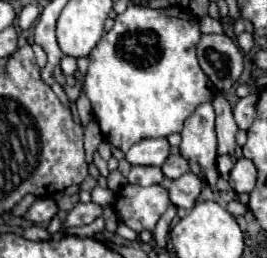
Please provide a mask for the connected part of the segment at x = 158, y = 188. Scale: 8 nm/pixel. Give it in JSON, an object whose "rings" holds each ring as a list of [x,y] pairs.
{"rings":[[[125,184],[117,192],[113,204],[121,222],[135,232],[141,230],[153,232],[157,220],[163,216],[167,206],[169,206],[169,192],[161,184],[147,188],[137,184]]]}

